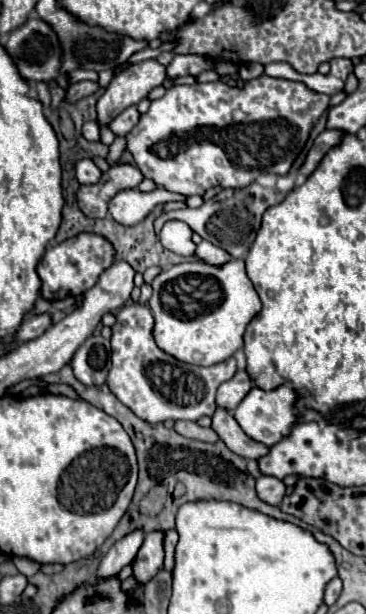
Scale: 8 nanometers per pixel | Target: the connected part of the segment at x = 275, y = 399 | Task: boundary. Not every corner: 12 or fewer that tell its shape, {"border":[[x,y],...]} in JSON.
{"border":[[252,388],[234,420],[274,446],[294,426],[296,392]]}

